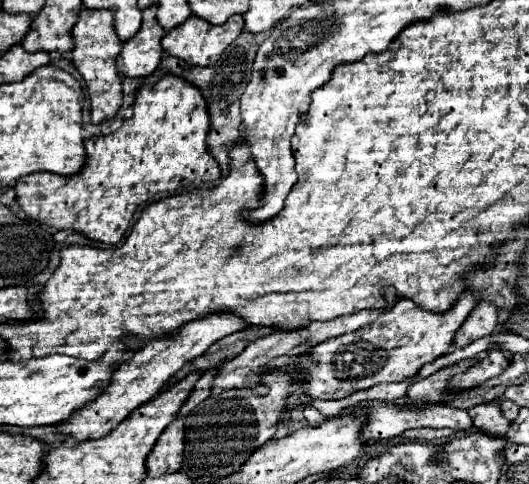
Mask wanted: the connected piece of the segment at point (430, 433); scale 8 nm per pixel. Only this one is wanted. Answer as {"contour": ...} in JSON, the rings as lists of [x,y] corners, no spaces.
{"contour":[[[421,428],[421,430],[407,430],[403,436],[407,436],[407,440],[425,440],[425,442],[431,442],[431,440],[439,440],[439,438],[449,438],[451,434],[455,434],[453,430],[431,430],[431,428]]]}

